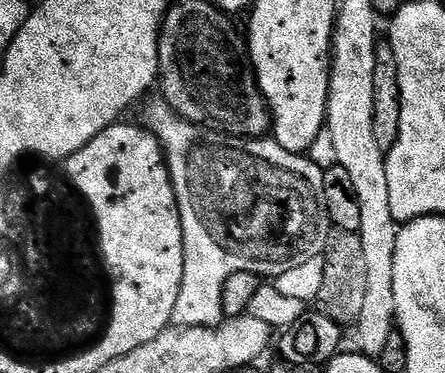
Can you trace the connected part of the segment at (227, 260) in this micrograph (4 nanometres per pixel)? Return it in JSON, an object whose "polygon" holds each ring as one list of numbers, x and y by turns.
{"polygon":[[160,100,145,112,142,122,160,142,180,213,184,271,178,304,174,304,172,317,177,327,218,326,225,321,222,284,226,284,234,272,275,276,323,255,324,243,330,234,320,200,324,175,321,167,316,167,308,156,286,152,275,140,248,140,243,144,232,144,236,146,227,146,224,140,207,142,205,131,199,125,189,122,187,118,179,118]]}

